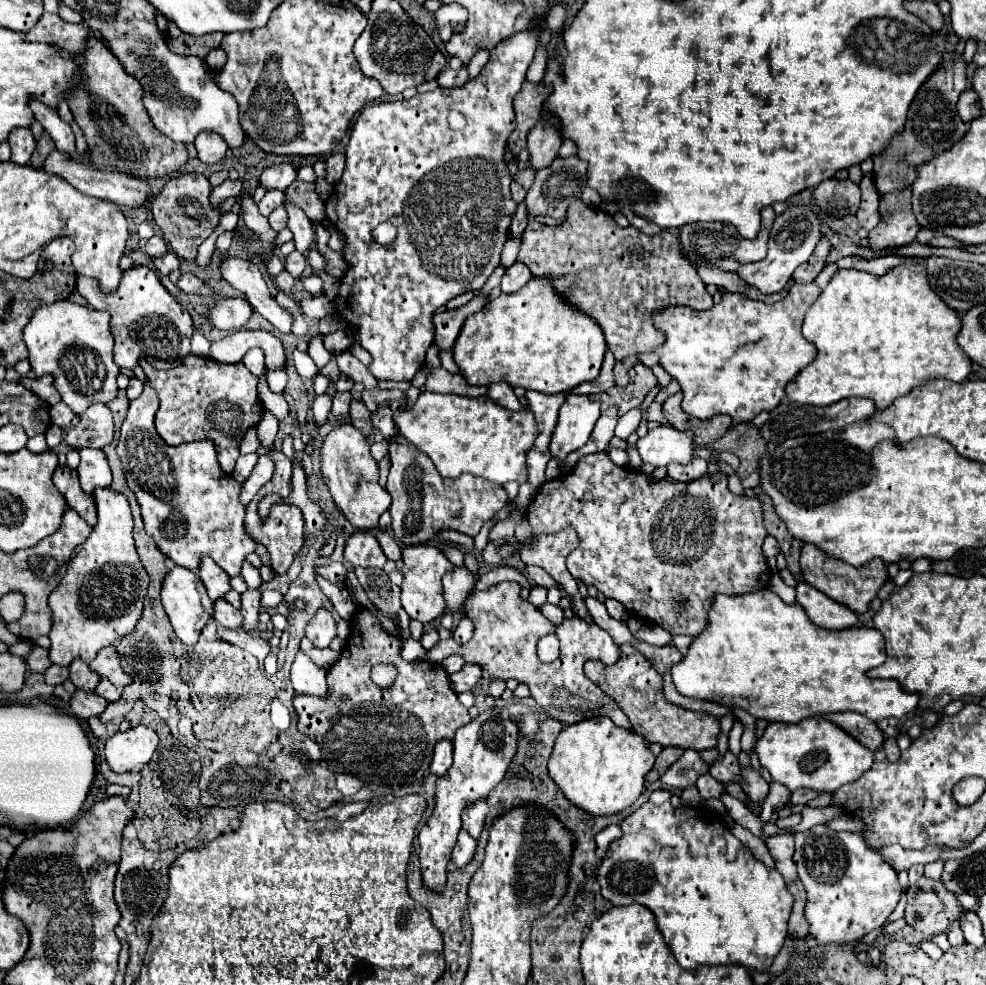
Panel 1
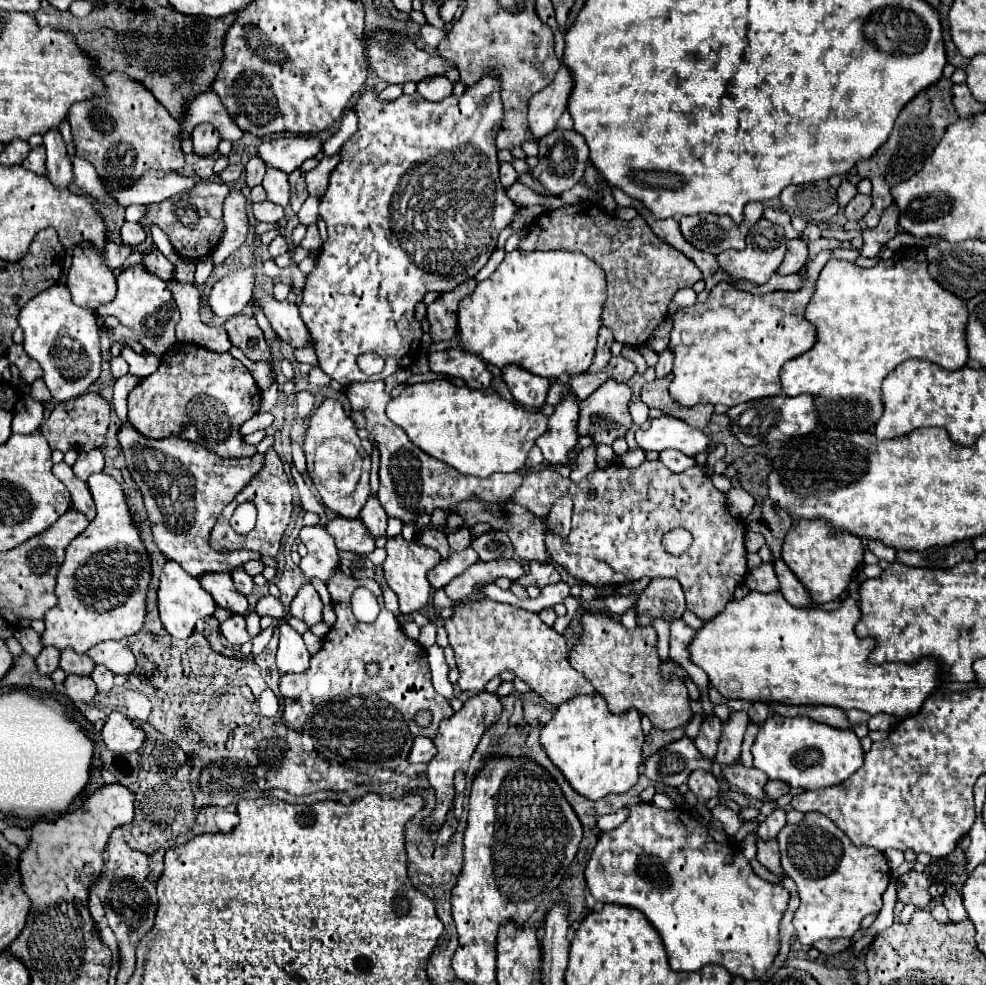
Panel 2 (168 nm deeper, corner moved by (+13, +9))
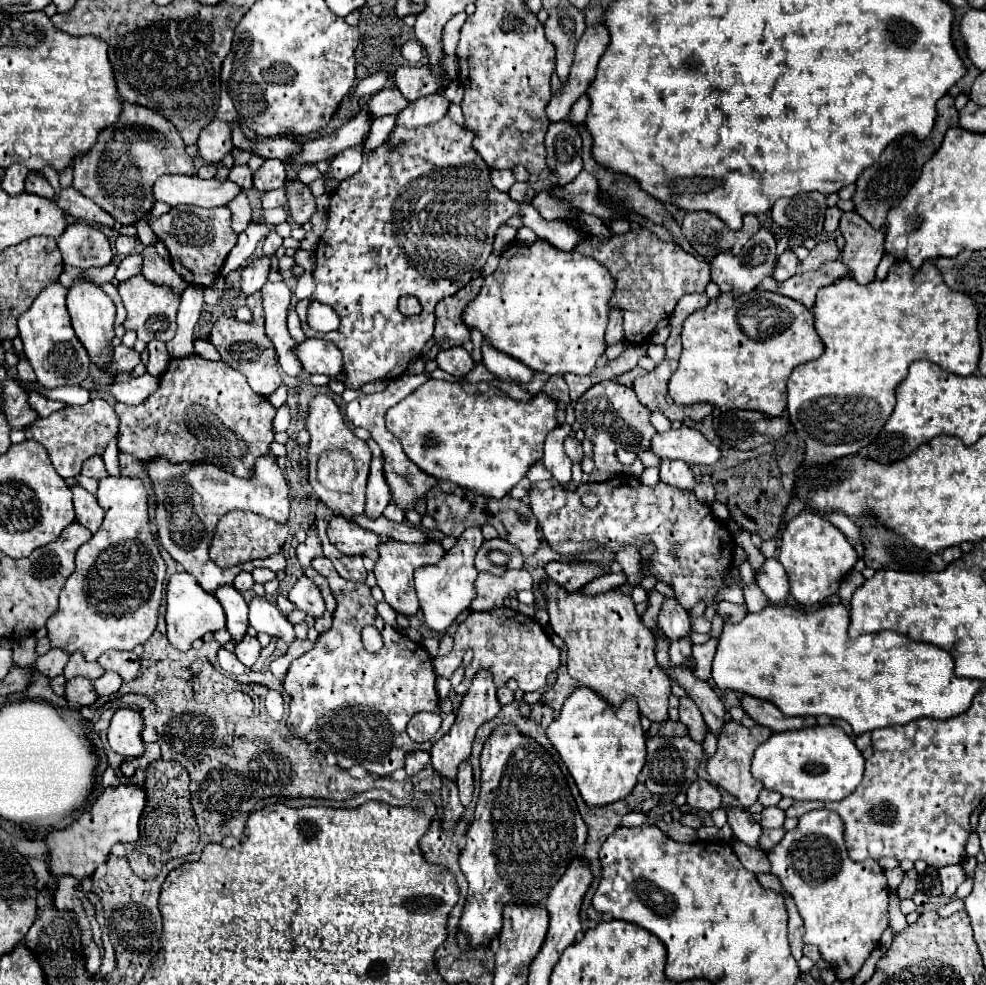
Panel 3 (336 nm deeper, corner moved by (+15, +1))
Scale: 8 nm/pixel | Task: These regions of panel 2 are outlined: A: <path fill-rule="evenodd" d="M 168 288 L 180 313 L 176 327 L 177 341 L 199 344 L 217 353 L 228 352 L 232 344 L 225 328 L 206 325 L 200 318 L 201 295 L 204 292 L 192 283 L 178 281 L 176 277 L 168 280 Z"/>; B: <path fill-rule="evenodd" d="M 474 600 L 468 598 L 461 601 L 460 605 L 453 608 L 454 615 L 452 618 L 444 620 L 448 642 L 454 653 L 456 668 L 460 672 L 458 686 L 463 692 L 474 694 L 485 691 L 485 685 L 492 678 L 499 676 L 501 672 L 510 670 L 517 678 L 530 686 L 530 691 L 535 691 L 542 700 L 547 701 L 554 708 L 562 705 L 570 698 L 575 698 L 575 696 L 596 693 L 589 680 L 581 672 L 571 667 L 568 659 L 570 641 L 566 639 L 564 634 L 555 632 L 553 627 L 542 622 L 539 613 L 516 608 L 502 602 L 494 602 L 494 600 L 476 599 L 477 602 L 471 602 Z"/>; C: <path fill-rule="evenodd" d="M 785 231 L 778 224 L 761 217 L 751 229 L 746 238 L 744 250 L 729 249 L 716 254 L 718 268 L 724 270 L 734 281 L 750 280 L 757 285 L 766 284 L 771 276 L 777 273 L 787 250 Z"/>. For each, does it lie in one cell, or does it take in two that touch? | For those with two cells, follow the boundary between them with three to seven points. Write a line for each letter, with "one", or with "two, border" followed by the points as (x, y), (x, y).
A: one
B: one
C: one

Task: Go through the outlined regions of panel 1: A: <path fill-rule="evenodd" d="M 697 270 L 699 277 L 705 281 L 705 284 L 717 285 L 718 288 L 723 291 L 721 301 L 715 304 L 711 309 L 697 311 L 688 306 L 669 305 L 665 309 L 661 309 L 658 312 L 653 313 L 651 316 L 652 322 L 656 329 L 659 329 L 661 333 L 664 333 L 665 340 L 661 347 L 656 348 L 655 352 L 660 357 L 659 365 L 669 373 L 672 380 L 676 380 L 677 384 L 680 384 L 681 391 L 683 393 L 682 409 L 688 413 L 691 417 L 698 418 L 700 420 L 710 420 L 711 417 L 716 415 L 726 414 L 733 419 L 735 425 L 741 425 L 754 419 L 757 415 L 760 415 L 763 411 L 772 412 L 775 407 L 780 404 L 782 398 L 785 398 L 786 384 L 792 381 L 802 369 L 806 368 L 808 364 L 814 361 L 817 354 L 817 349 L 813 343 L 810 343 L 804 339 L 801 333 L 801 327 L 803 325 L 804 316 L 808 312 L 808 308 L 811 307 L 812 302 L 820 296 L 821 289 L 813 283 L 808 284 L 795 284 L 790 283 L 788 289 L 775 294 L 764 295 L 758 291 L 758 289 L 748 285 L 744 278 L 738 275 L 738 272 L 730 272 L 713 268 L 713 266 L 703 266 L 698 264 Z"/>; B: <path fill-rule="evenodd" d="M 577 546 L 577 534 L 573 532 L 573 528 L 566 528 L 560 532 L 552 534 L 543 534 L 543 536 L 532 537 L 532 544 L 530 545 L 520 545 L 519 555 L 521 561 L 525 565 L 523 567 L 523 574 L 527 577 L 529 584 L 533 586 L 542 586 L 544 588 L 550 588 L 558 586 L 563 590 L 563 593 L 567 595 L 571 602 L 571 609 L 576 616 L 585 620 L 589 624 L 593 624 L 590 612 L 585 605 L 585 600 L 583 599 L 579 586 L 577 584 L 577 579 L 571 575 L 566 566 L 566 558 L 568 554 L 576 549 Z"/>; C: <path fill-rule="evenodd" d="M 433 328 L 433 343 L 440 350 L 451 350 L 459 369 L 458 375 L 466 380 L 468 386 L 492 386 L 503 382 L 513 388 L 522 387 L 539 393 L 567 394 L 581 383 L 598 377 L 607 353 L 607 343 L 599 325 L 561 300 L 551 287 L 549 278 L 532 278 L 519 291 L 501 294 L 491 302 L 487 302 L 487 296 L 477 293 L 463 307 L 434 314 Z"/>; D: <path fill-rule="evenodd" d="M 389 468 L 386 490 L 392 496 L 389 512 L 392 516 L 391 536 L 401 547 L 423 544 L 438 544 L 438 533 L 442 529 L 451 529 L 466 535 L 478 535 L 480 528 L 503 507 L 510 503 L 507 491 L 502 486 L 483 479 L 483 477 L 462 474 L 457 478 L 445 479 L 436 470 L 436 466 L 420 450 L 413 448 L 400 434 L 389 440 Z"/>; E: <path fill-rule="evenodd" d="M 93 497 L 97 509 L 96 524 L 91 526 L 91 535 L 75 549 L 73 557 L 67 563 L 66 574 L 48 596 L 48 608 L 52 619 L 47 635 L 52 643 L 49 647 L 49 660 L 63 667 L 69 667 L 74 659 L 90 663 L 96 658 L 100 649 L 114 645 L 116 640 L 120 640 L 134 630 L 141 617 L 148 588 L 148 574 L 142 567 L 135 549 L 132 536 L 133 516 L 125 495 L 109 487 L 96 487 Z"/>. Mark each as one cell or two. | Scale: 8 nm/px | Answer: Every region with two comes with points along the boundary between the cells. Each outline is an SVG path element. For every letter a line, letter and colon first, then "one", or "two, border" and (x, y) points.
A: two, border (787, 289), (786, 294), (781, 299), (770, 303), (749, 298), (742, 292), (723, 291)
B: two, border (525, 566), (533, 564), (543, 568), (558, 585)
C: two, border (486, 301), (481, 308), (463, 322), (451, 349)
D: one
E: one

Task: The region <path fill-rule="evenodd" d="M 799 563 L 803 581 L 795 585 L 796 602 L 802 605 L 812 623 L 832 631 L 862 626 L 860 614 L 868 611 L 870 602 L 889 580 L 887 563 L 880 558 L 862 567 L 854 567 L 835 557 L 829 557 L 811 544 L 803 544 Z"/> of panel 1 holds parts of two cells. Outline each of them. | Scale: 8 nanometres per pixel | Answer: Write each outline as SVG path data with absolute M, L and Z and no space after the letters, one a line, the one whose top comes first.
M803 544L799 563L803 580L808 585L859 614L868 611L871 606L870 602L875 599L880 588L889 580L887 563L881 561L880 558L876 558L862 567L854 567L835 559L835 557L829 557L821 549L817 549L816 545L811 544Z
M804 580L797 582L795 587L796 602L802 605L810 621L818 627L840 631L863 625L859 613L834 601L828 595L808 585Z

